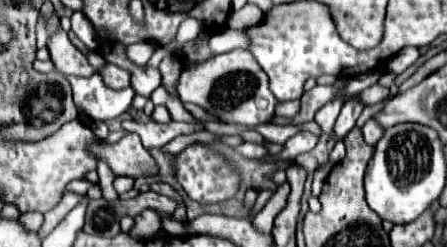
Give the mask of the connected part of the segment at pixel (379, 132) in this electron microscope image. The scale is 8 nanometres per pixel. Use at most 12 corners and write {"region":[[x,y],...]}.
{"region":[[367,120],[363,136],[367,144],[377,144],[383,126]]}

